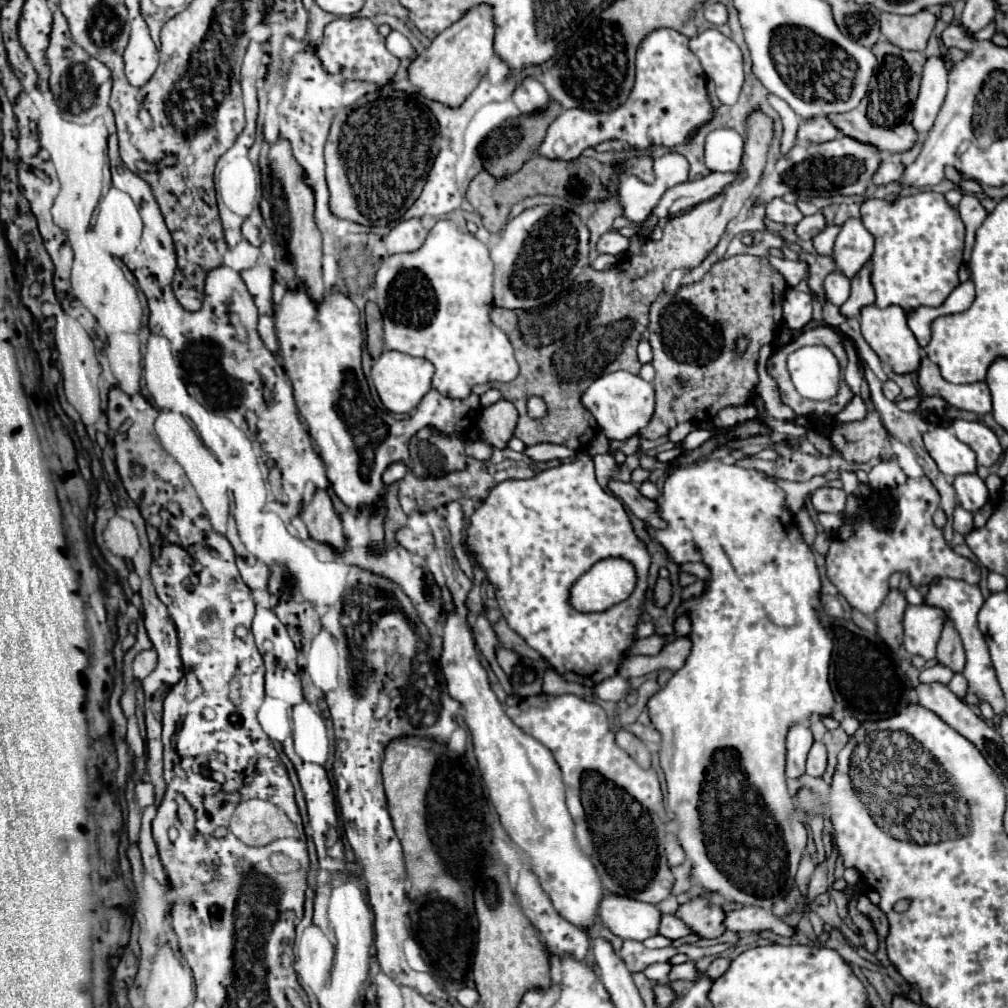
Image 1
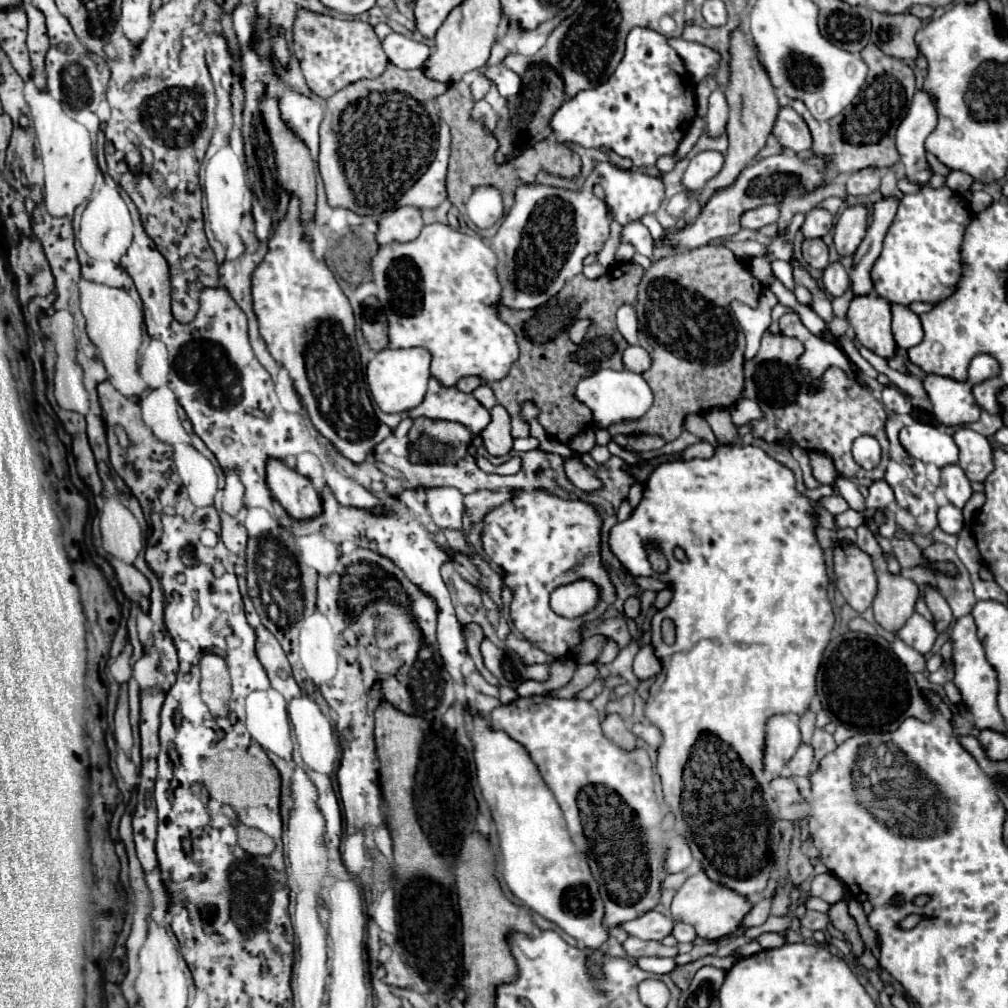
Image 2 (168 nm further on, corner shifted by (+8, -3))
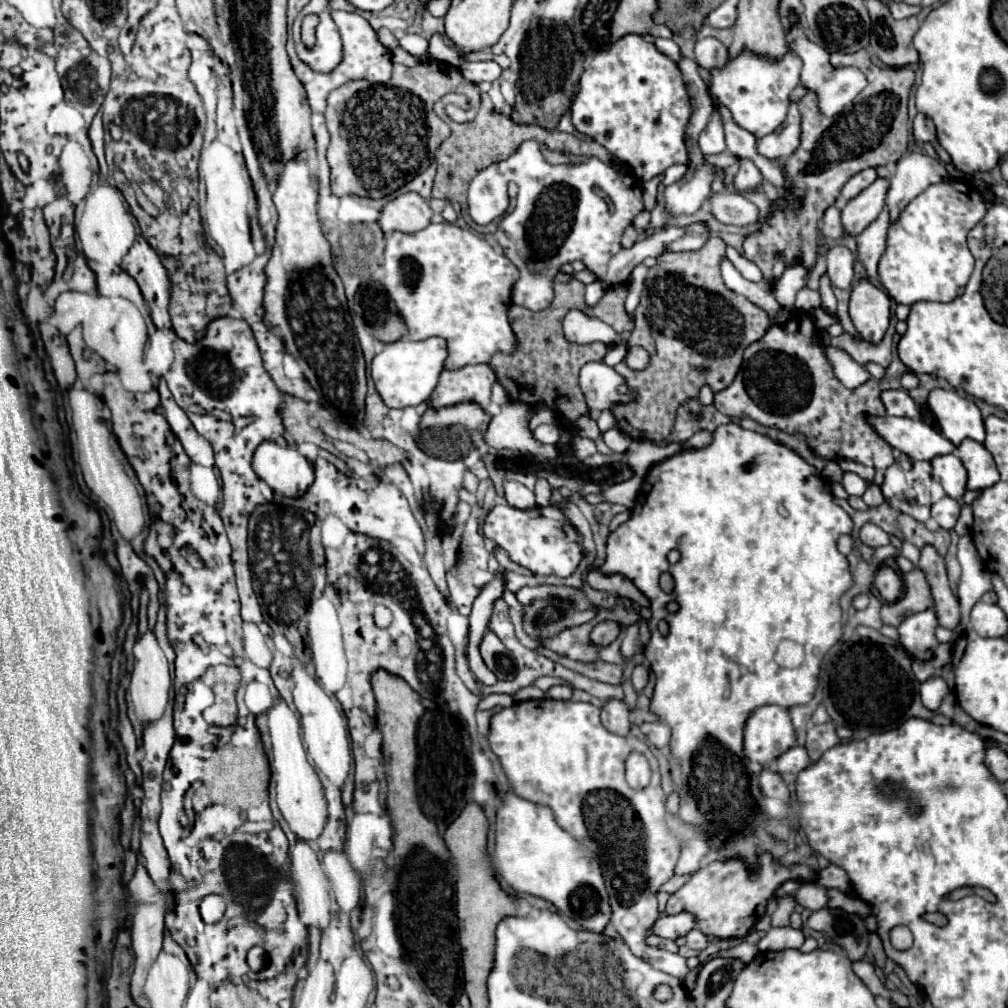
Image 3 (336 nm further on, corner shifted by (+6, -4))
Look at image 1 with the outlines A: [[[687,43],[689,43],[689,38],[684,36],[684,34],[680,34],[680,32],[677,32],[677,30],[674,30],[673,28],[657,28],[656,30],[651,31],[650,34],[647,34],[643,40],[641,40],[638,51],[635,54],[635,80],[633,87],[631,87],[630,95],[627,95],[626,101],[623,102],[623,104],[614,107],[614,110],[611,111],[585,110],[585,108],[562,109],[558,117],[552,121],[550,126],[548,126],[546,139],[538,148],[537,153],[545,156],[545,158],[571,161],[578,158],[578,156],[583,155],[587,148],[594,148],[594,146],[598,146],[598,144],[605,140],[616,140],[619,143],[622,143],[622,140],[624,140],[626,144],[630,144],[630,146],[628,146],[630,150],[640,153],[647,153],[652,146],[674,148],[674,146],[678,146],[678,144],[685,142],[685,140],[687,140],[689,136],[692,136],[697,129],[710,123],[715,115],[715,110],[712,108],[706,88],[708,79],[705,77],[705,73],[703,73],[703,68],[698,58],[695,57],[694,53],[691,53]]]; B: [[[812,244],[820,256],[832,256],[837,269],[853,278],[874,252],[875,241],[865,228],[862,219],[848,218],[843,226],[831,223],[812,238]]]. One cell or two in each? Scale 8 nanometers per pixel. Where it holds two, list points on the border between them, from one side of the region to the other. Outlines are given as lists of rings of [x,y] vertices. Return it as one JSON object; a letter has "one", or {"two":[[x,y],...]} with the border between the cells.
{"A":"one","B":{"two":[[841,226],[833,243],[832,255]]}}

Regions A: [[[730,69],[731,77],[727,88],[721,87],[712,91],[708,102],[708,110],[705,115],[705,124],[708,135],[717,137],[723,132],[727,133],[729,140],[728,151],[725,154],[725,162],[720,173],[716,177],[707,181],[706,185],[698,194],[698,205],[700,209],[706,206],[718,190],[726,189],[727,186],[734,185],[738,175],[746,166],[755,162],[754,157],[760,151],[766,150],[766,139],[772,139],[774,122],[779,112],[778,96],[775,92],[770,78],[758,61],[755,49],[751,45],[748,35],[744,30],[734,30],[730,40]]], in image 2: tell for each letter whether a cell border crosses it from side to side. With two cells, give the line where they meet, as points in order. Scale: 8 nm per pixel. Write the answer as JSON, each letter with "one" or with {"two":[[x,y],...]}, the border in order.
{"A":{"two":[[724,89],[723,93],[728,107],[725,131]]}}

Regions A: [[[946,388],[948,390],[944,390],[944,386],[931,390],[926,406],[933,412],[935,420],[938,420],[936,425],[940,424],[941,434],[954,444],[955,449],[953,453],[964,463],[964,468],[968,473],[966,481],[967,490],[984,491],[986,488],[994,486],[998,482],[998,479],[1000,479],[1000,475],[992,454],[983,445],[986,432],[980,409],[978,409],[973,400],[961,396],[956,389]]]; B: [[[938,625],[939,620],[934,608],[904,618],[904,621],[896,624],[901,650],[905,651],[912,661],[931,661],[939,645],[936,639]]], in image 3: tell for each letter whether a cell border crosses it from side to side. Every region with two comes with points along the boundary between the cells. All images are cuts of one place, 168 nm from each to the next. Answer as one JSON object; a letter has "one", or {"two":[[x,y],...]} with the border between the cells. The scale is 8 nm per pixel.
{"A":{"two":[[982,444],[968,437],[955,447]]},"B":"one"}

